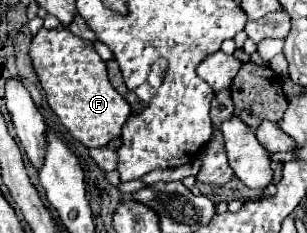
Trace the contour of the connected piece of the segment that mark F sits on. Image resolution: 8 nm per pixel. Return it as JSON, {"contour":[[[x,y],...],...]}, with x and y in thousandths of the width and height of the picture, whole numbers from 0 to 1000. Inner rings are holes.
{"contour":[[[127,124],[101,176],[94,245],[160,459],[238,597],[277,631],[336,631],[394,579],[427,459],[355,356],[342,262],[316,236],[296,176],[270,176],[218,124]]]}

